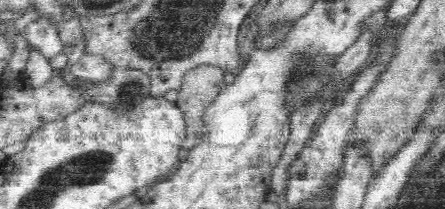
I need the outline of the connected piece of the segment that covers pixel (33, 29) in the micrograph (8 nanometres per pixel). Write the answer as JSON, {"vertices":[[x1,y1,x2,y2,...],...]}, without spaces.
{"vertices":[[39,18,30,22,21,34,30,41,34,49,41,52,46,60,54,59,66,52,57,30,46,20]]}

